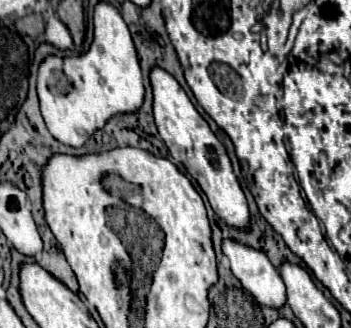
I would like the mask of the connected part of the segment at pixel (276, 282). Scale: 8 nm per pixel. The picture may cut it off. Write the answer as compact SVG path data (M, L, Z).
M222 239L222 253L230 259L232 273L254 299L268 307L282 307L286 303L286 287L270 259L236 239Z

